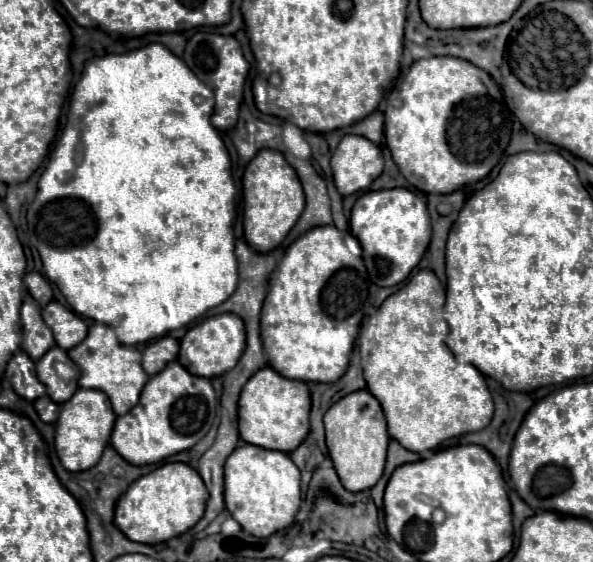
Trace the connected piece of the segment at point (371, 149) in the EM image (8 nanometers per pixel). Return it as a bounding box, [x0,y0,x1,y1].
[330,136,384,196]

